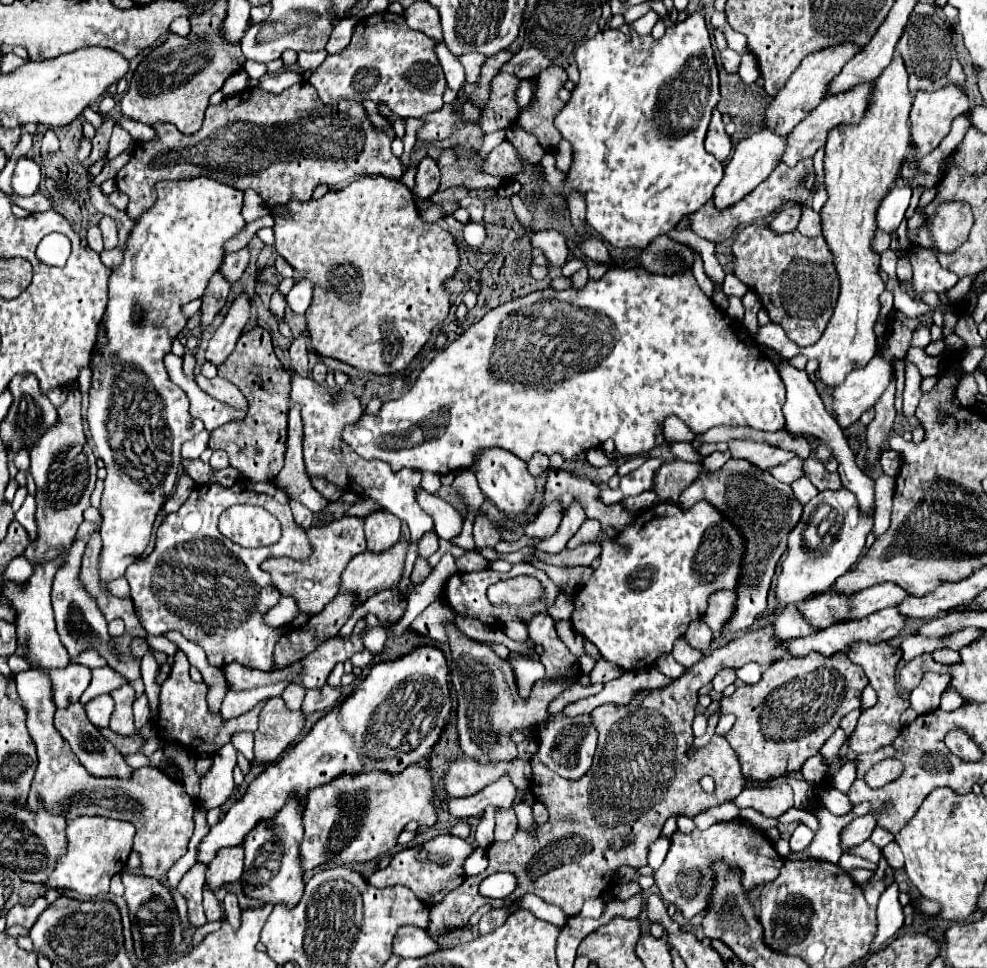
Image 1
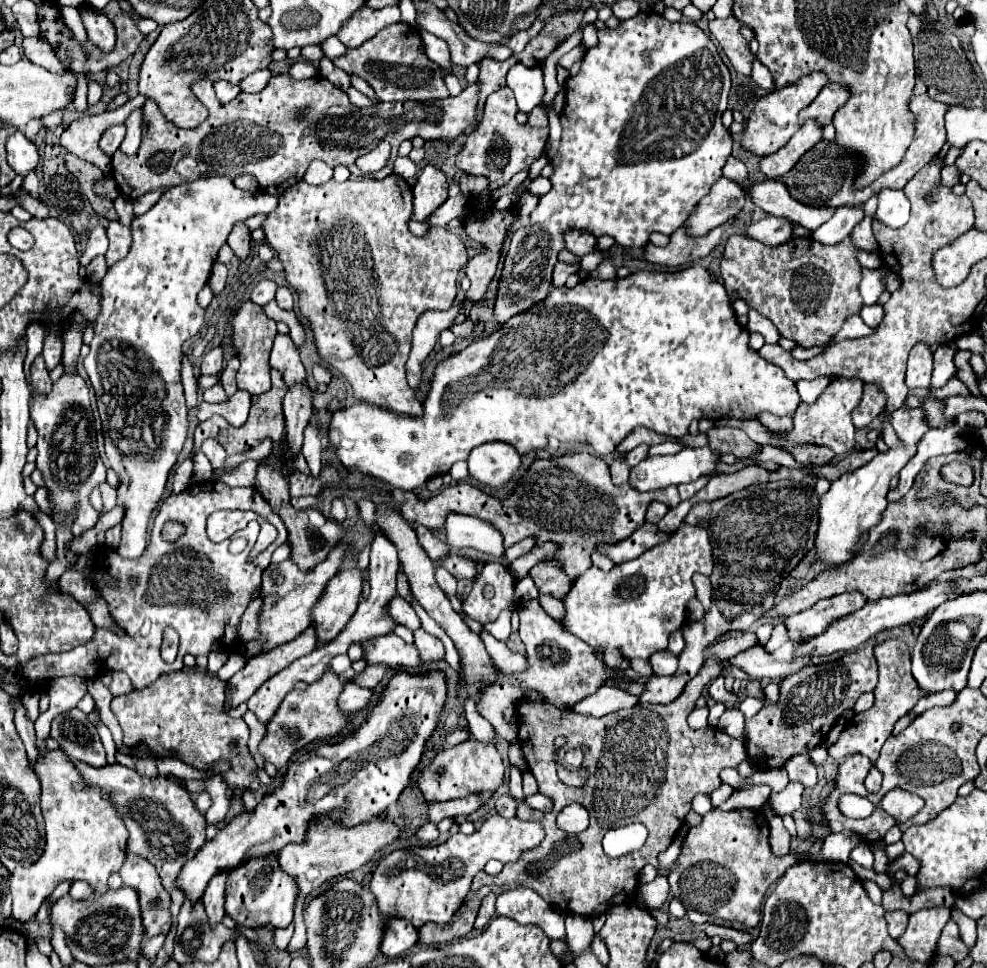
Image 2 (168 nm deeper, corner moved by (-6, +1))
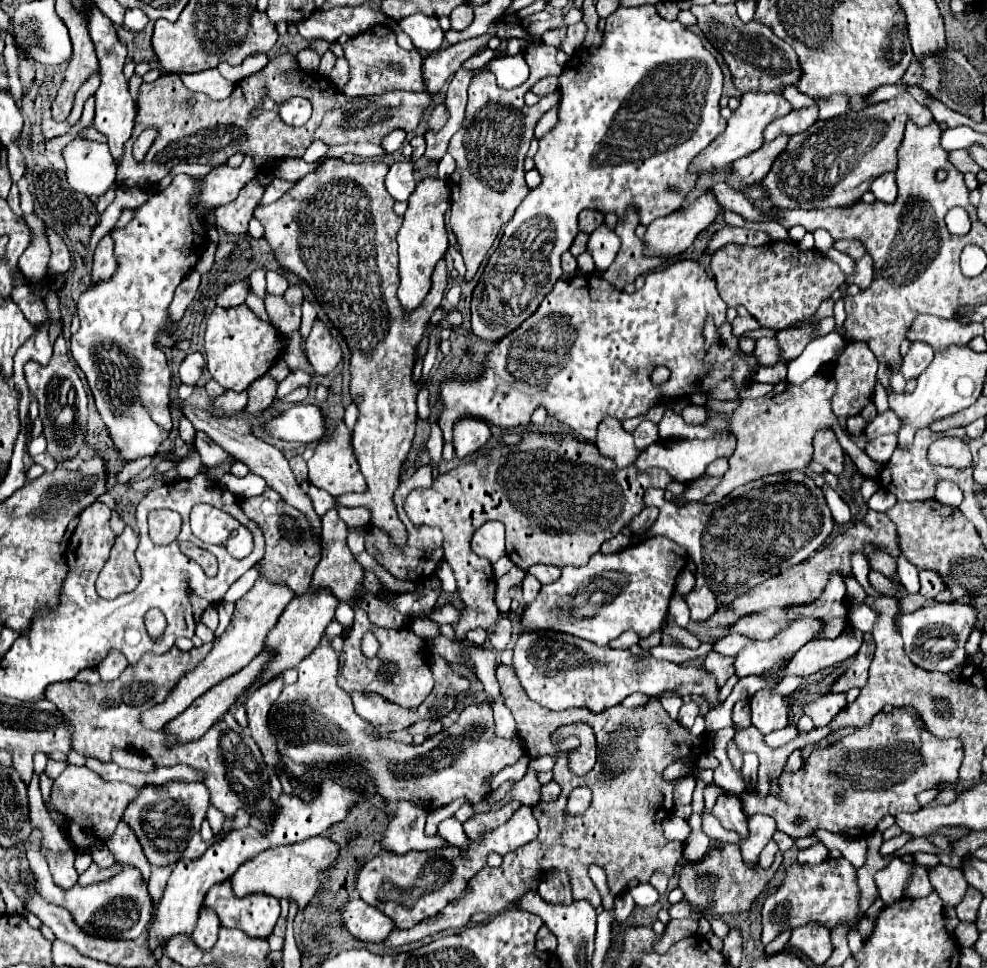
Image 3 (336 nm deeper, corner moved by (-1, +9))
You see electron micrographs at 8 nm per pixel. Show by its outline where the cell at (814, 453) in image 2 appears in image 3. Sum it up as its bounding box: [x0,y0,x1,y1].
[812,431,842,475]

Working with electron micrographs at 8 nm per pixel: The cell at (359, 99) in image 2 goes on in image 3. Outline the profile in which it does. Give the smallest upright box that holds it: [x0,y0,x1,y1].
[328,59,350,89]

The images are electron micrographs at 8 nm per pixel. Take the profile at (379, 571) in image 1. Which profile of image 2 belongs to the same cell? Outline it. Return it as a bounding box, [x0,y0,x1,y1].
[311,567,361,645]

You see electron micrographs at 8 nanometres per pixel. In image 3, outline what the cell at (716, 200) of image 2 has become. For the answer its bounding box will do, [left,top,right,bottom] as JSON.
[644,189,724,257]

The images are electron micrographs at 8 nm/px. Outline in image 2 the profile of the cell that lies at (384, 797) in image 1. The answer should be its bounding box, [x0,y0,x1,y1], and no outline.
[277,817,399,951]

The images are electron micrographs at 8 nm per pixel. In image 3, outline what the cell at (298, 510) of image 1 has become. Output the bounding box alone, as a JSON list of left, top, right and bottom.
[223,565,259,603]

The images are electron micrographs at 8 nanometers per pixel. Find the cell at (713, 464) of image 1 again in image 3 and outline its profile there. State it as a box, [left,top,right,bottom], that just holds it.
[706,457,728,477]

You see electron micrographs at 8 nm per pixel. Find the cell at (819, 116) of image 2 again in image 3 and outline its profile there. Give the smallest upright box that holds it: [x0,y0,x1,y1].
[764,105,818,141]

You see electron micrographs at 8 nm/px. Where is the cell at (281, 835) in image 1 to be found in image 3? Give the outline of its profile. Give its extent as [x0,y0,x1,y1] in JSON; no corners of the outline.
[204,879,280,937]

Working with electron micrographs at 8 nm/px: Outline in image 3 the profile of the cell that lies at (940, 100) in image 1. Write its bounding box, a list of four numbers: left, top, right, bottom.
[756,93,934,209]

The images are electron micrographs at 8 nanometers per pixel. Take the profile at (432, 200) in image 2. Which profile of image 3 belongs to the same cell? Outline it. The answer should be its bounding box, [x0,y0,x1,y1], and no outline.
[398,177,450,311]

